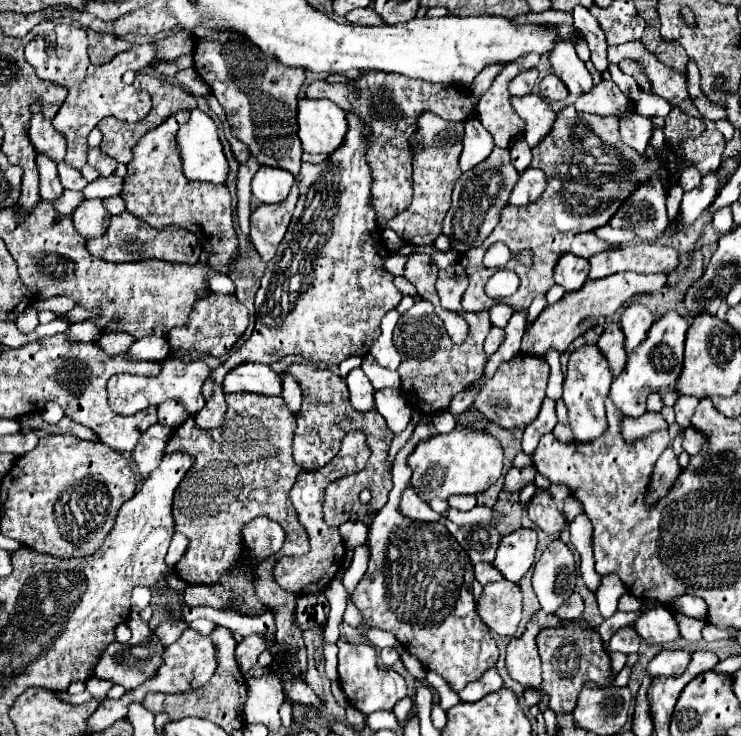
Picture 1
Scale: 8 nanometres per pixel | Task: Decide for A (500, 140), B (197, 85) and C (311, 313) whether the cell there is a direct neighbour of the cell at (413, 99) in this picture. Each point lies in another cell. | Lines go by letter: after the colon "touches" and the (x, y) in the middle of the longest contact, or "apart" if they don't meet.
A: touches (476, 107)
B: apart
C: touches (370, 187)

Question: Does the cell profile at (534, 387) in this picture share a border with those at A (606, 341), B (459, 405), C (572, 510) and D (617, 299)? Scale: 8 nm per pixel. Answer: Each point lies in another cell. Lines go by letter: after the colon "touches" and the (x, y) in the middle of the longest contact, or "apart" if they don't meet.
A: apart
B: touches (476, 396)
C: apart
D: touches (532, 355)

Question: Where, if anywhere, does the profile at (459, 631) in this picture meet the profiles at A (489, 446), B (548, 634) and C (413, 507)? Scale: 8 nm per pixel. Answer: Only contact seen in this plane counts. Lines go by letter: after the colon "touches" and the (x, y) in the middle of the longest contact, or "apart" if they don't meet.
A: touches (411, 454)
B: apart
C: touches (411, 518)

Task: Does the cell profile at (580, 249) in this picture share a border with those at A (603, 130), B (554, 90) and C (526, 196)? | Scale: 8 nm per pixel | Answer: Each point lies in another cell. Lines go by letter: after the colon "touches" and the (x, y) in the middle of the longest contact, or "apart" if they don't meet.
A: touches (575, 234)
B: apart
C: apart

